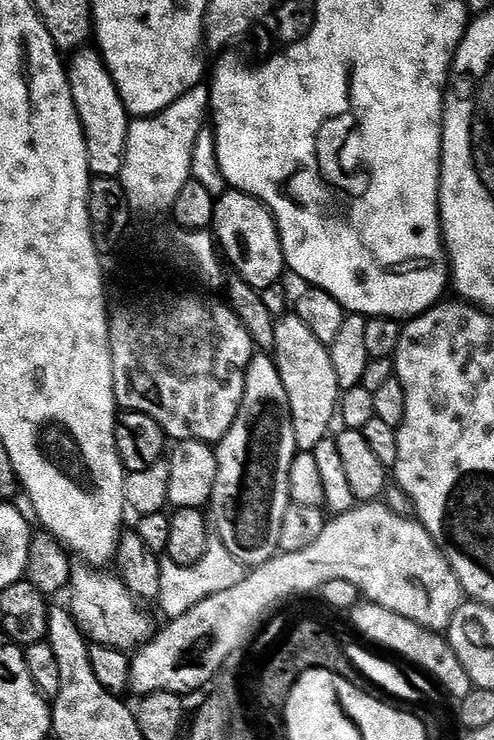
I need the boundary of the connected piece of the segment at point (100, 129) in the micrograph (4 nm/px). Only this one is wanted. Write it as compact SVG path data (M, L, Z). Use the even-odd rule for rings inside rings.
M88 46L83 50L77 51L76 56L67 65L68 81L72 87L72 97L78 118L84 127L84 137L88 147L88 165L96 178L116 178L124 171L124 155L128 145L128 126L130 117L122 98L118 94L118 86L110 74L107 65L104 64L104 58L95 47Z

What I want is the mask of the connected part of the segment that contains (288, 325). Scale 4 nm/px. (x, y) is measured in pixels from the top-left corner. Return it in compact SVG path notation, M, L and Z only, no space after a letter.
M289 314L276 320L274 359L276 369L286 386L286 398L290 402L296 446L301 453L313 453L318 445L329 439L332 423L337 423L342 389L339 386L337 371L331 360L329 345L318 342L310 326L302 318Z

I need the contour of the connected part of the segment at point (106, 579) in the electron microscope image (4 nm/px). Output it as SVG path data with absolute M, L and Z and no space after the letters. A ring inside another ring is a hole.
M86 570L75 577L76 597L70 603L70 611L80 631L92 644L104 644L120 652L135 653L141 646L153 641L152 620L139 608L138 603L119 575L107 576L104 570Z

